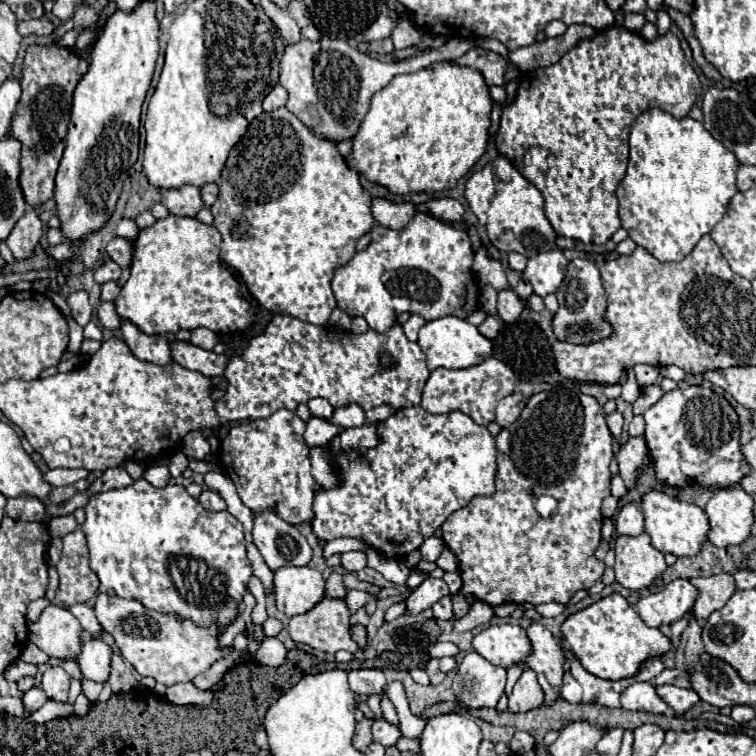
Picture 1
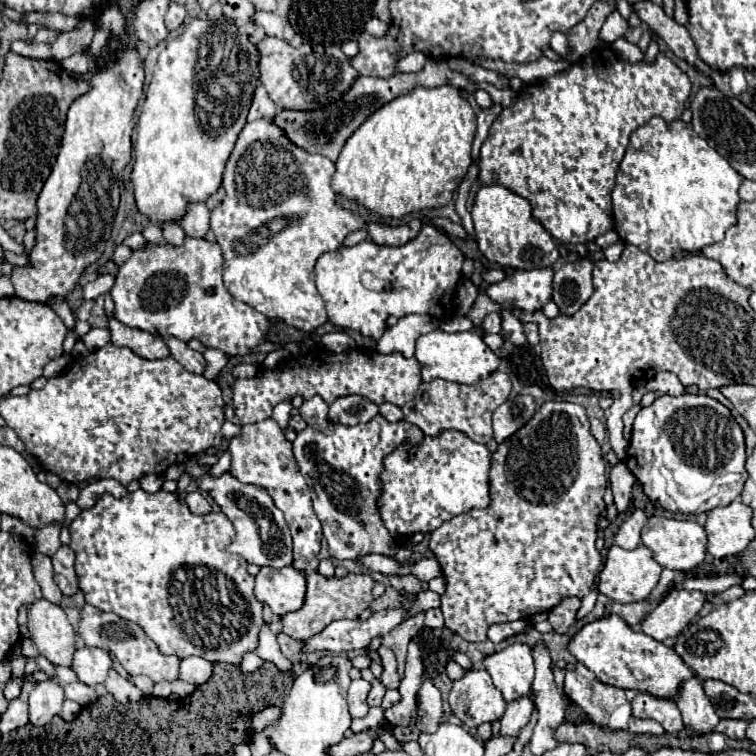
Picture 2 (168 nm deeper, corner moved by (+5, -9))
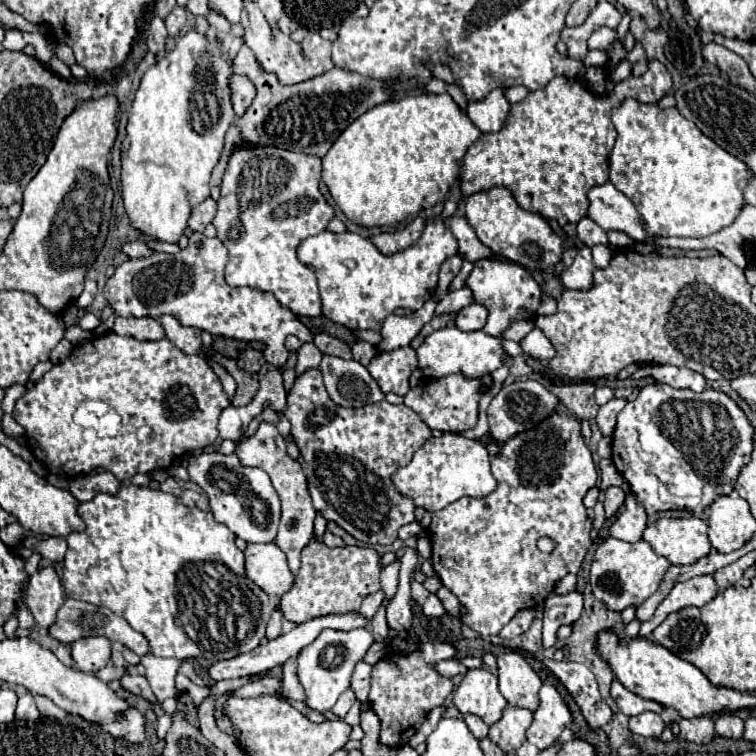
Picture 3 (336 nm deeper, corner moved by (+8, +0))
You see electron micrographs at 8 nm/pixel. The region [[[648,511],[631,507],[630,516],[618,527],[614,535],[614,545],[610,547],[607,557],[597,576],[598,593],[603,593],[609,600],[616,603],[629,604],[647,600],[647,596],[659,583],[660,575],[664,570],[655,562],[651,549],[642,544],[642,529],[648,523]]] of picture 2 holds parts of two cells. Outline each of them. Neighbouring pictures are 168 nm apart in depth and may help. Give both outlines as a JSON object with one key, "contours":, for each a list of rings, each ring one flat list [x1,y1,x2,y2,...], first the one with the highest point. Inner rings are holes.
{"contours":[[[631,507,630,516,618,527,614,535,614,544,625,550,633,550,642,544,642,529,648,523,648,511]],[[641,544,633,550,625,550,623,547,613,545,604,558,604,563,597,576,598,593,603,593,609,600,616,603,629,604,647,600,647,596,659,583,660,575,664,567,655,562,651,549]]]}

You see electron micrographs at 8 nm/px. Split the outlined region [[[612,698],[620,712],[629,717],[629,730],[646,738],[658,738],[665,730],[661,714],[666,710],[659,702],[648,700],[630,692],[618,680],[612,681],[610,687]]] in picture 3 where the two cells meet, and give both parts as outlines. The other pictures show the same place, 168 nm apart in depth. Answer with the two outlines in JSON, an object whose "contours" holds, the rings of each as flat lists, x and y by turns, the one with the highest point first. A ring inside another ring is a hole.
{"contours":[[[618,680,612,681,610,687,610,692,612,698,616,701,620,712,623,712,626,717,636,716,637,714,642,714,642,712,651,711,656,712,656,714,662,714,666,708,659,704,659,702,654,702,654,700,648,700,630,692,625,686,622,686,621,682]],[[646,711,629,717,629,730,632,735,638,734,646,738,658,738,665,730,665,726,661,714,656,714,656,712]]]}

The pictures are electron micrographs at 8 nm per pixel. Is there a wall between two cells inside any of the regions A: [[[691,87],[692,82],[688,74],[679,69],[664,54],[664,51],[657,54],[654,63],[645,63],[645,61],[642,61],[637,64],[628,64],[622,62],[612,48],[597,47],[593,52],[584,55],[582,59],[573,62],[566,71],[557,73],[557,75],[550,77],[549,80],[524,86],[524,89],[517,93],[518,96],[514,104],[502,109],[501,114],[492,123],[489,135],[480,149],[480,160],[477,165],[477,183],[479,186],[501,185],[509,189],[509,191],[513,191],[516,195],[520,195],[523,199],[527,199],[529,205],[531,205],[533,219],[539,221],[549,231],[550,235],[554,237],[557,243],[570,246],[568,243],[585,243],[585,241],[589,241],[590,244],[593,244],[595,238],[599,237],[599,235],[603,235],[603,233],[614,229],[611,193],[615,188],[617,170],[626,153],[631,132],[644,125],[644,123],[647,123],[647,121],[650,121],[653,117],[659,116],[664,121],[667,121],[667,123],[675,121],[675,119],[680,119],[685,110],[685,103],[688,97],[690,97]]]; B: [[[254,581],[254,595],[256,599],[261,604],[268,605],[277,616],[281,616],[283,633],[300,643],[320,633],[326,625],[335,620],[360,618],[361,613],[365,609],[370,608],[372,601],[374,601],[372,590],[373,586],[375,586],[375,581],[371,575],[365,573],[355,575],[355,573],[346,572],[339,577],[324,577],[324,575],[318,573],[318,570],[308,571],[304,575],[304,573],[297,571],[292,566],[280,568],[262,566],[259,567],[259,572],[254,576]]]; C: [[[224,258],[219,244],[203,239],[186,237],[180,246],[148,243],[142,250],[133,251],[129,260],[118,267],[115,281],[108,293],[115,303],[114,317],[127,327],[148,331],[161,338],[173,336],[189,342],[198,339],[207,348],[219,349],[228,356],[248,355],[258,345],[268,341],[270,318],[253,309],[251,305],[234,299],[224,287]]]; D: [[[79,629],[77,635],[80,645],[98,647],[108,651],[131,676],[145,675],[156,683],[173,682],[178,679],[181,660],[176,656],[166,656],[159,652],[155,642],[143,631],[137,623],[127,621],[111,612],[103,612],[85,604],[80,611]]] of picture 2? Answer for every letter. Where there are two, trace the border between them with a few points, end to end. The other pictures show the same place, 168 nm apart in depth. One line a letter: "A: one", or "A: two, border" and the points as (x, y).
A: one
B: two, border (305, 575), (305, 594), (302, 605), (296, 610), (291, 610), (281, 616)
C: one
D: one

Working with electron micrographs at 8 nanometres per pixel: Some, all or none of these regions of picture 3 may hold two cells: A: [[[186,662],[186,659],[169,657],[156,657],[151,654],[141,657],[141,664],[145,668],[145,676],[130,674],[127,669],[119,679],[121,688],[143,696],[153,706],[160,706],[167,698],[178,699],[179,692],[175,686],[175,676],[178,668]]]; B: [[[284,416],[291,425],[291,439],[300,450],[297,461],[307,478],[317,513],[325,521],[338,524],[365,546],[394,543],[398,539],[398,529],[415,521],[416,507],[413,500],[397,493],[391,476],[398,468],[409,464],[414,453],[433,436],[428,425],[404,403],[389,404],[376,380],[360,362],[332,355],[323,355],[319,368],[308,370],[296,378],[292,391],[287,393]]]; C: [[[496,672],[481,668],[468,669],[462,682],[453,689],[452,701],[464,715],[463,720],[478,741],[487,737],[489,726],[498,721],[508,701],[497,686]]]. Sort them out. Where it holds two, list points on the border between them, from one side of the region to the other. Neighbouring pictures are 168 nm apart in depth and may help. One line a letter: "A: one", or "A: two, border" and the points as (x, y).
A: two, border (145, 676), (151, 692), (160, 703)
B: two, border (319, 368), (326, 393), (338, 405), (361, 407), (367, 403), (384, 399)
C: two, border (464, 715), (466, 713), (473, 713), (488, 726)

